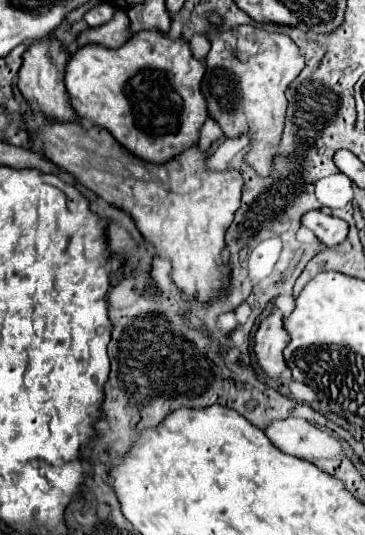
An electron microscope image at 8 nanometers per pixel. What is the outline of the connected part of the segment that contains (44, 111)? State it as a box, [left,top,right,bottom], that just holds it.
[19,41,77,121]

